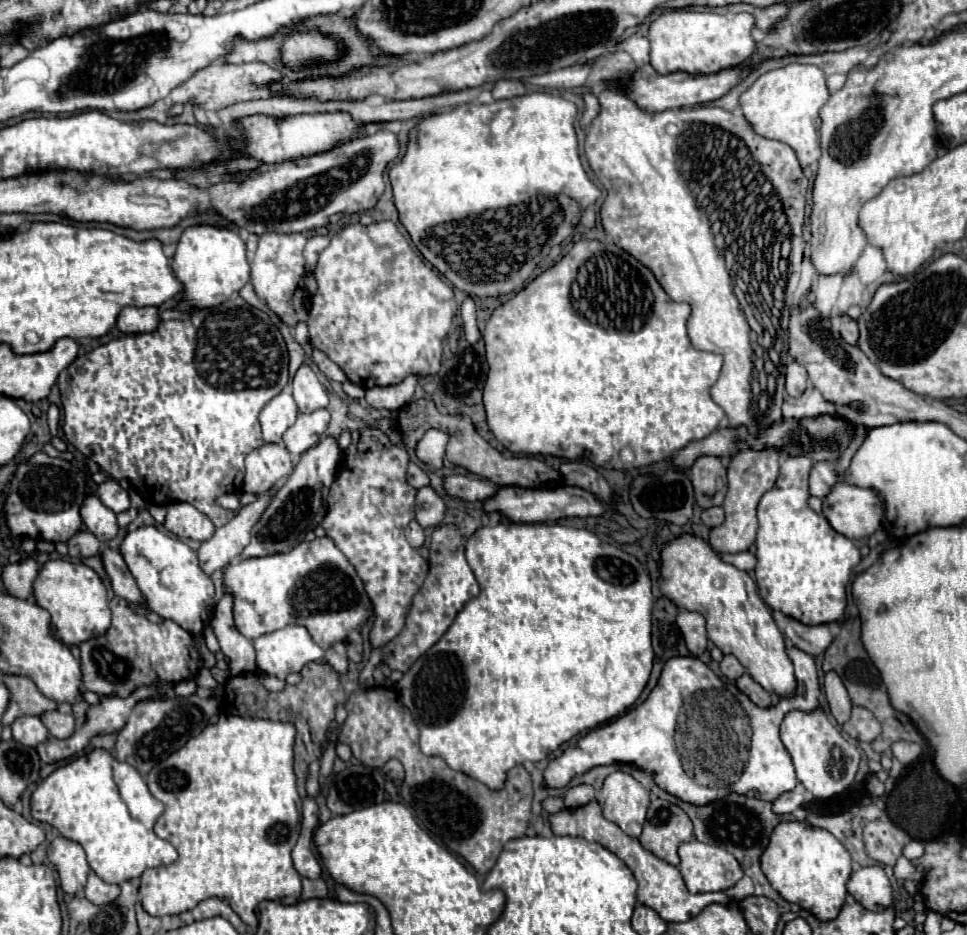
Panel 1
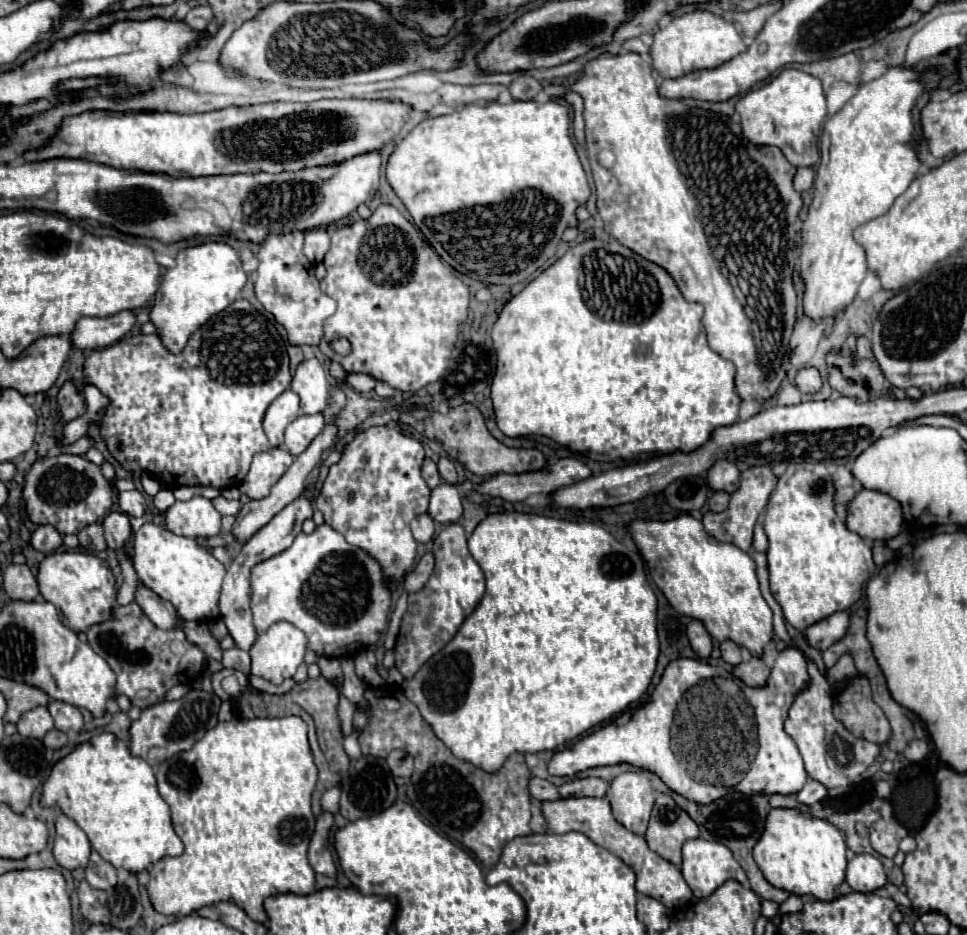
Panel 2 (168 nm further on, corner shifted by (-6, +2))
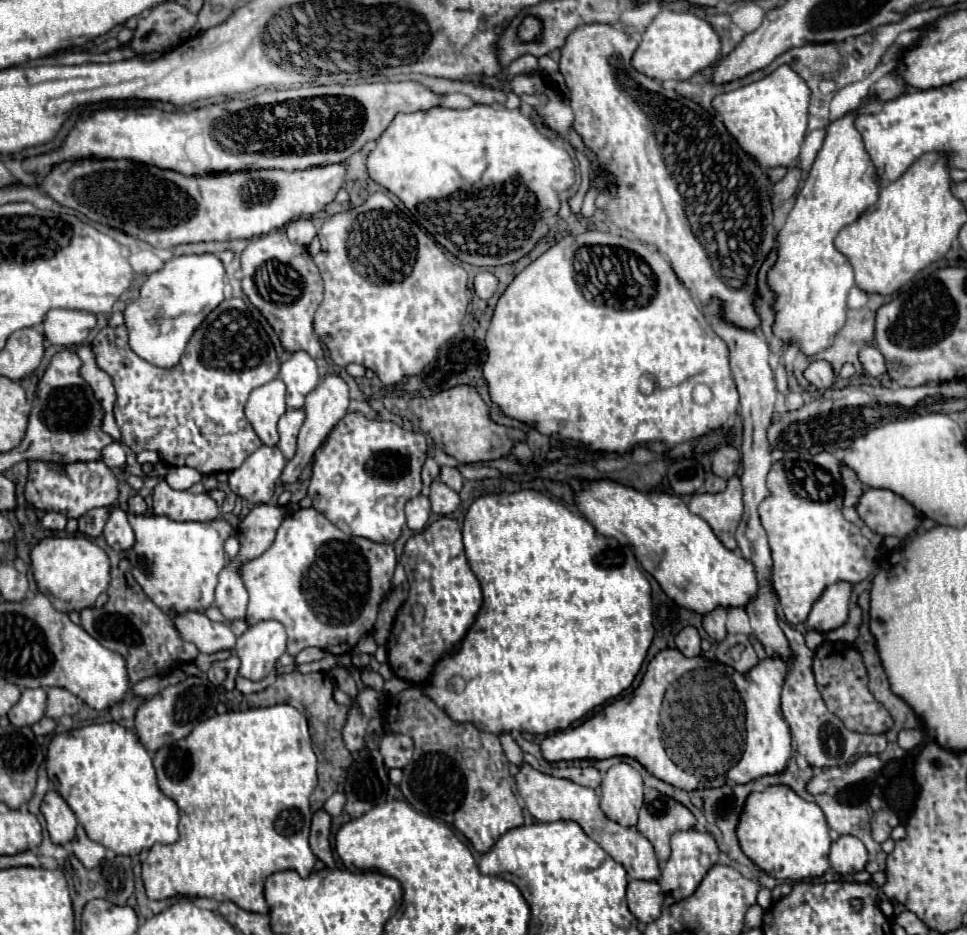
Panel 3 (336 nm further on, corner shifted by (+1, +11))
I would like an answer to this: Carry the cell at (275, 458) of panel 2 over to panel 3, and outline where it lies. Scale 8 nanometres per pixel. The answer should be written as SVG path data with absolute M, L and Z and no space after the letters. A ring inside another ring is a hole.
M260 445L242 467L228 473L230 489L248 503L268 503L280 481L286 459L278 447Z

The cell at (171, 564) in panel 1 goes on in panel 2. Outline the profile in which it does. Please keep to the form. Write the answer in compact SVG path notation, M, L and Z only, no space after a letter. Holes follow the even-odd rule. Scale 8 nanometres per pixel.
M143 524L135 532L133 564L139 580L161 598L169 600L183 620L213 622L219 618L219 592L225 578L225 566L215 560L193 538L177 536L165 526Z

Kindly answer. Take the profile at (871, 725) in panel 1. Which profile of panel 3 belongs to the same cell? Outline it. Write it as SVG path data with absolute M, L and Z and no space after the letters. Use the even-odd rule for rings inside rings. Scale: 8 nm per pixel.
M824 641L814 653L814 677L816 687L822 693L826 707L842 719L850 731L858 733L886 733L892 727L892 717L882 703L874 699L868 691L868 671L864 667L862 655L852 643L844 641Z

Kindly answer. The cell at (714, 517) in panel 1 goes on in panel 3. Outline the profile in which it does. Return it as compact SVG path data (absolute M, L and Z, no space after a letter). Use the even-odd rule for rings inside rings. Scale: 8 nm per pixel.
M710 473L706 477L706 485L704 485L704 491L708 493L718 493L718 491L724 491L726 489L726 481L722 477L716 477L714 473Z

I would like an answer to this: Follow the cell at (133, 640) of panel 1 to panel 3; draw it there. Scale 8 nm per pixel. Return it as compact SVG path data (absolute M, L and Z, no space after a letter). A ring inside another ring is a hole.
M126 559L120 561L118 569L112 571L112 581L108 587L108 601L104 603L102 609L90 607L80 611L82 627L104 647L120 653L126 663L128 663L128 673L130 681L138 683L144 677L156 675L158 673L158 663L160 667L172 667L176 661L194 661L198 655L196 645L182 641L180 633L172 625L170 617L162 613L136 585L132 573L130 573L130 563Z

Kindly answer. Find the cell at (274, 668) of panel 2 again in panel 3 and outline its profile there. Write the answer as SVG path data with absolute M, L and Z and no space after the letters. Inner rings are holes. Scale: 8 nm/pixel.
M260 621L260 623L248 627L236 641L236 657L240 659L238 673L246 679L260 681L272 671L276 659L284 651L286 651L286 629L278 621Z

